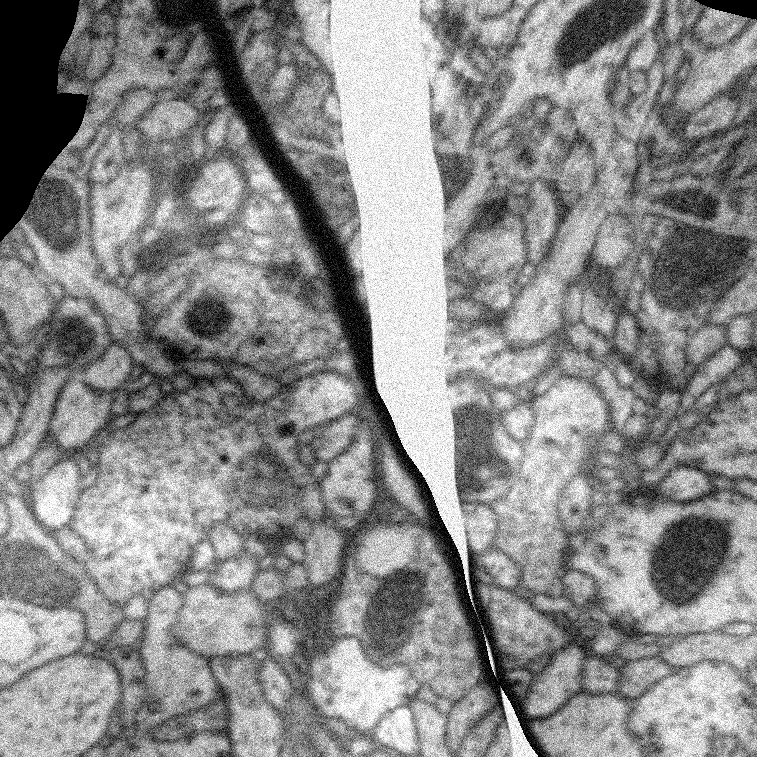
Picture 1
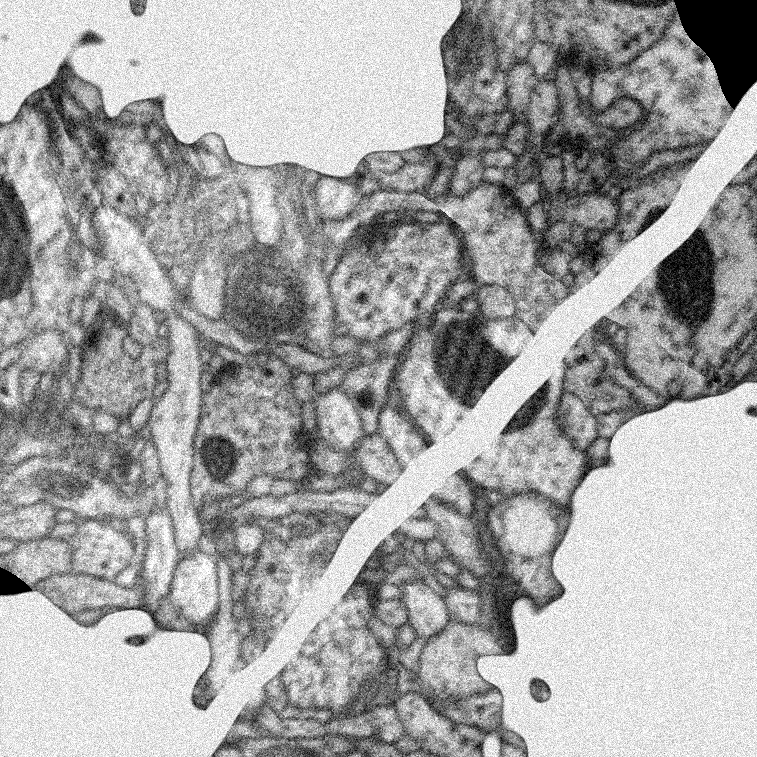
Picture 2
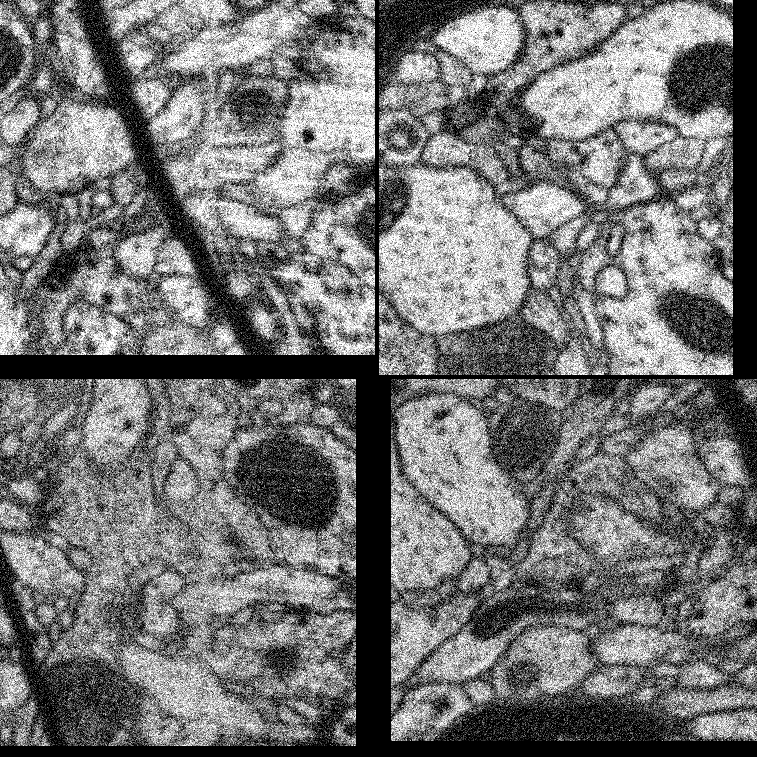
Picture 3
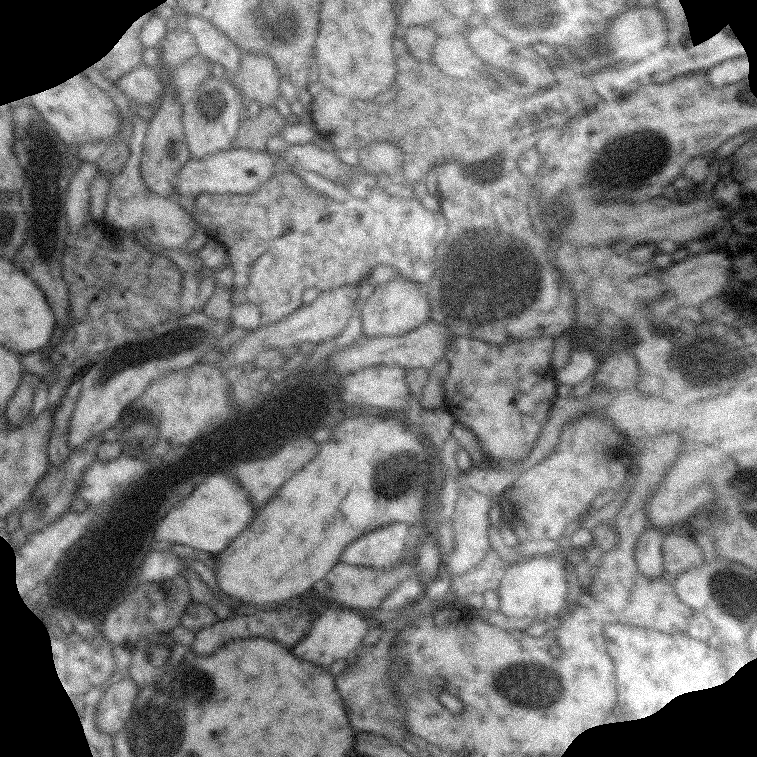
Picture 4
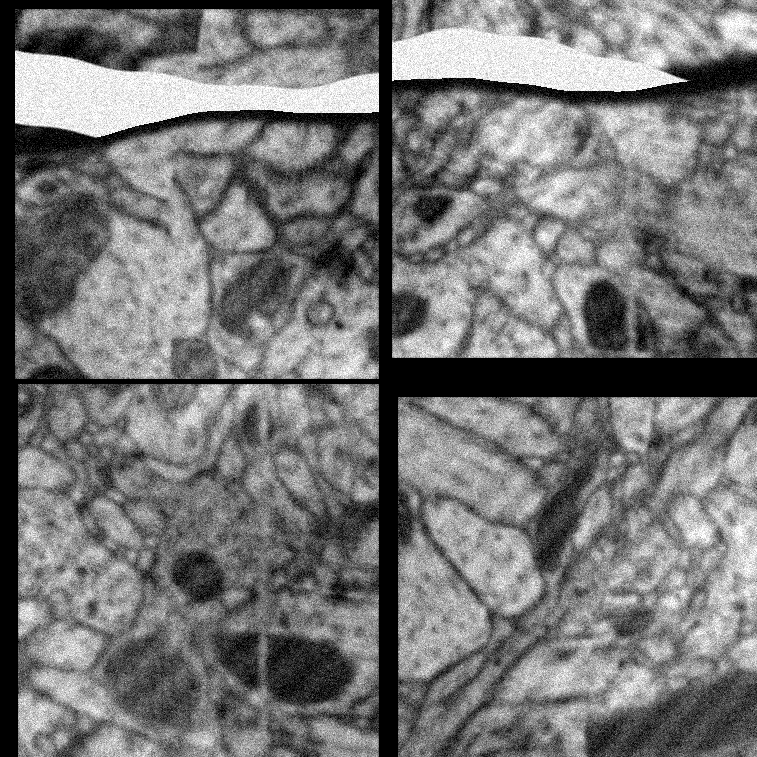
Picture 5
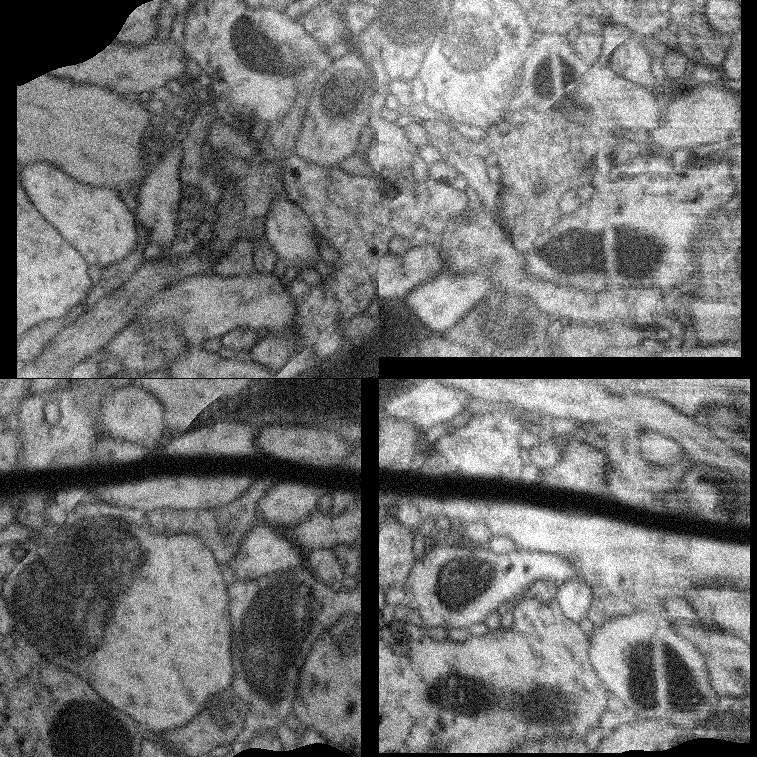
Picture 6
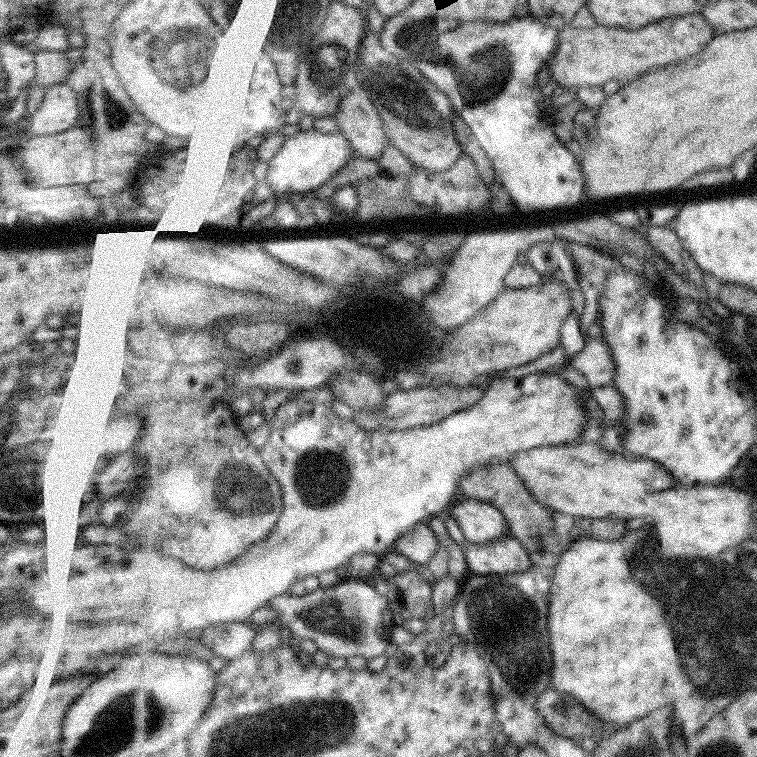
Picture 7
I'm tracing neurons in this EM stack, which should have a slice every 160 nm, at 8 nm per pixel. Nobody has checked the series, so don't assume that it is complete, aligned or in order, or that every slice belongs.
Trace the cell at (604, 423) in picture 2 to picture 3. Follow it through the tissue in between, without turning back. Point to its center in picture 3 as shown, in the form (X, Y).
(635, 185)

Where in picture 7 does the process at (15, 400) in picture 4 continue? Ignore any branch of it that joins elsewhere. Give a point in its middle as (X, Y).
(743, 301)

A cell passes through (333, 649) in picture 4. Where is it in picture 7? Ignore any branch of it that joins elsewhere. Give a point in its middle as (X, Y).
(501, 557)

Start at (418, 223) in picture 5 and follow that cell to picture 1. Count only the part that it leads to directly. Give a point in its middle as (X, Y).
(687, 482)

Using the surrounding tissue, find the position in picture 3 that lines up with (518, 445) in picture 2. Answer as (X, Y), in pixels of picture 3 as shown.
(652, 62)

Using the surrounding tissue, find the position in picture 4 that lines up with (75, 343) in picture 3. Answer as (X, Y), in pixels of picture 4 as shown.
(624, 669)

